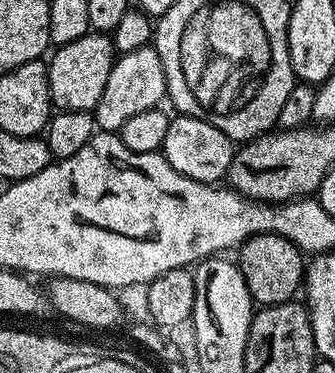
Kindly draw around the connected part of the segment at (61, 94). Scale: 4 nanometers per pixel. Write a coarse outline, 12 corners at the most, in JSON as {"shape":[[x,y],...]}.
{"shape":[[87,33],[53,52],[50,101],[97,107],[116,66],[111,36]]}

